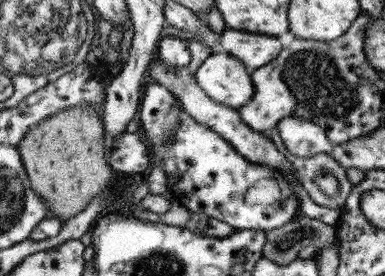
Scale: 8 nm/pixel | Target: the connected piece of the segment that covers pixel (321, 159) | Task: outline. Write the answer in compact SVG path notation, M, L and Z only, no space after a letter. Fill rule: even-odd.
M317 153L307 158L287 154L287 160L298 171L302 185L314 203L317 203L320 207L328 207L328 209L340 211L346 206L346 199L354 185L347 180L346 169L343 169L329 153ZM321 169L329 171L338 180L339 190L335 196L328 197L318 187L315 177Z

